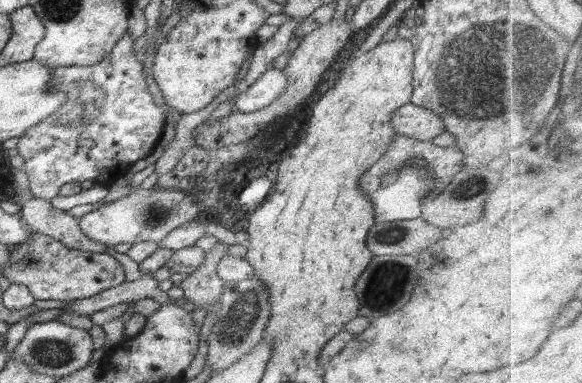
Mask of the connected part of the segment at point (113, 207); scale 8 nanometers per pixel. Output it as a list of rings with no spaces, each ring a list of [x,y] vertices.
[[[135,188],[130,194],[113,202],[103,204],[97,210],[80,217],[80,228],[93,241],[114,247],[119,243],[141,243],[154,241],[159,243],[173,229],[194,220],[202,214],[202,208],[193,194],[183,193],[179,189],[156,191],[154,188]]]

